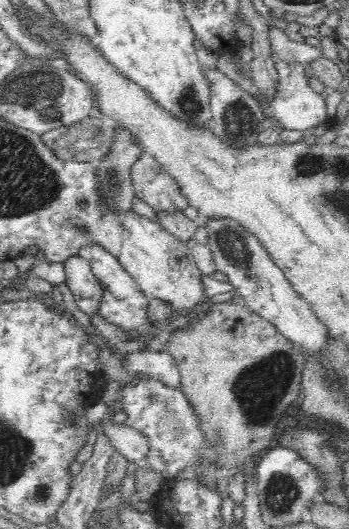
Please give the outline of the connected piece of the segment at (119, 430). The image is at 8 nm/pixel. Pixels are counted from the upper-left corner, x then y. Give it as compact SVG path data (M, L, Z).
M118 419L113 424L107 424L105 431L111 437L115 450L125 455L129 462L144 463L147 459L147 454L151 450L149 437L137 430L137 427L124 424Z

